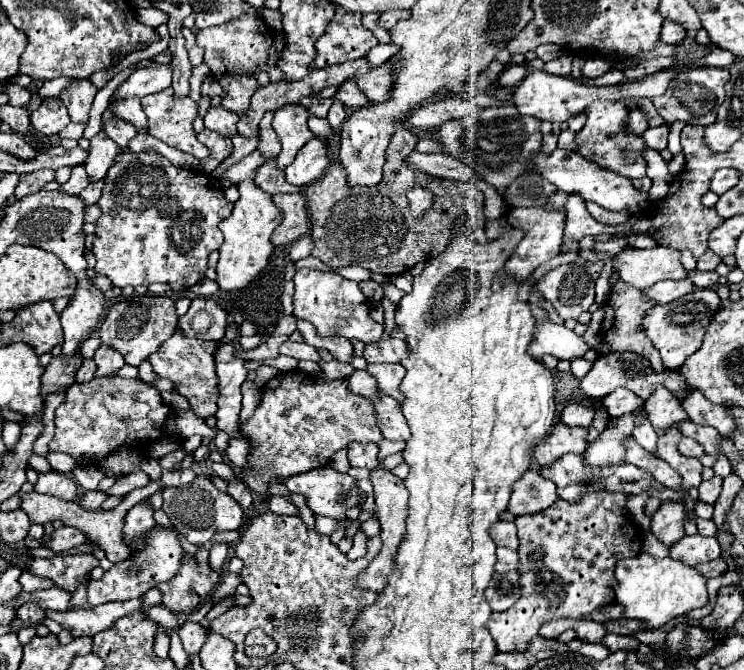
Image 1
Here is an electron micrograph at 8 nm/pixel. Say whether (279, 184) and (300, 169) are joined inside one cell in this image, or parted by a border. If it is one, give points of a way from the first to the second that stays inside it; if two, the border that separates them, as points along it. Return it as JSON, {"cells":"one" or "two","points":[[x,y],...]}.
{"cells":"two","points":[[284,170],[287,182],[290,182],[291,184],[294,184],[298,187],[302,187],[304,189]]}

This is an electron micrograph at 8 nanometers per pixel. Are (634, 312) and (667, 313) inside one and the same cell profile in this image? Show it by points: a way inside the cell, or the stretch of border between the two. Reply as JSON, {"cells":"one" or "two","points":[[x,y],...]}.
{"cells":"two","points":[[656,305],[647,310],[644,319],[645,332],[649,335],[653,346],[656,346],[657,350],[659,350],[663,364],[670,369],[680,369]]}

